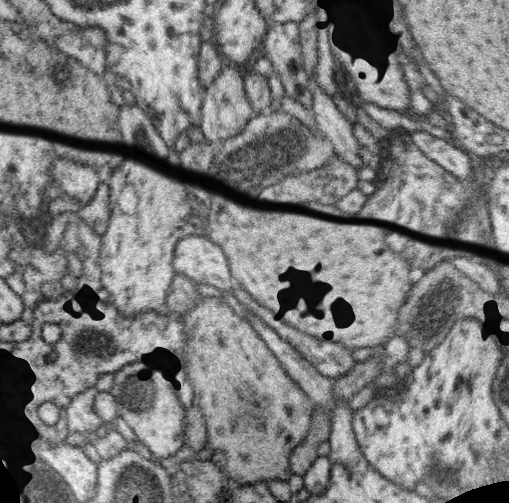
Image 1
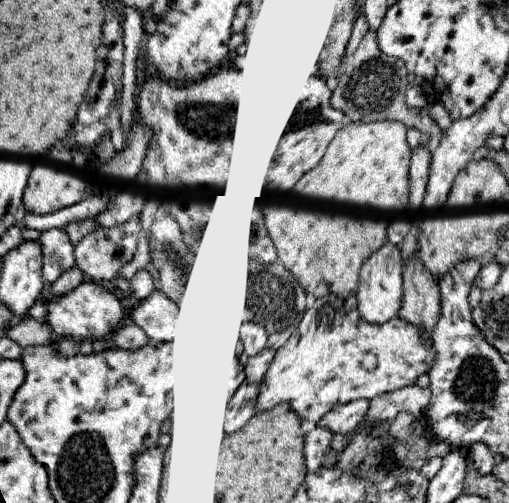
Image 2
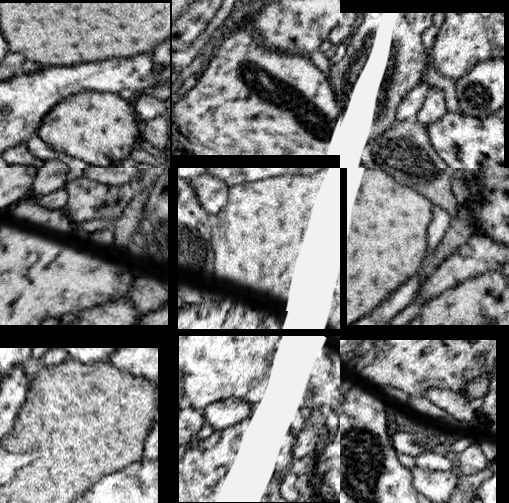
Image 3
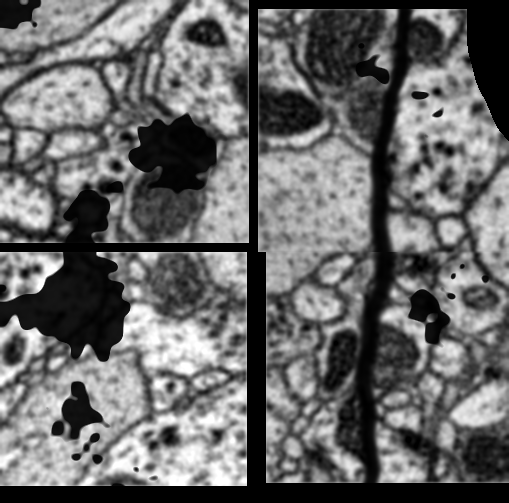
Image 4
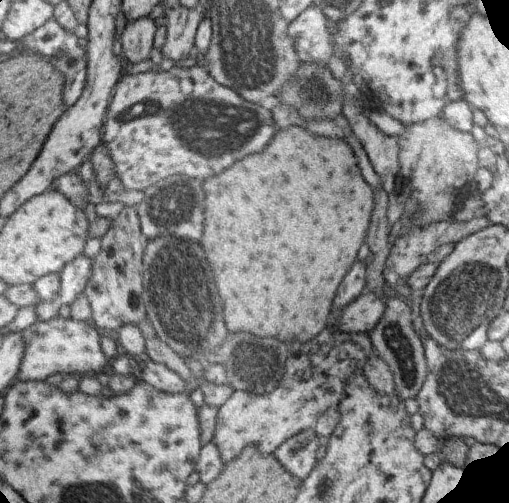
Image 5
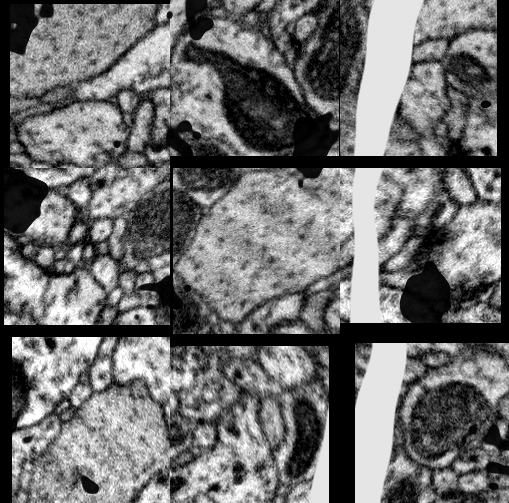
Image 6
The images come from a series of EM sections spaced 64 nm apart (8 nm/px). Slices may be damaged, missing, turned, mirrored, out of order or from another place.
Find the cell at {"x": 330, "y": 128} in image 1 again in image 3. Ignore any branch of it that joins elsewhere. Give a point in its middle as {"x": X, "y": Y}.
{"x": 102, "y": 169}

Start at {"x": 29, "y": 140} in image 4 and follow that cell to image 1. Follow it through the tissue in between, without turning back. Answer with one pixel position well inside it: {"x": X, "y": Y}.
{"x": 287, "y": 7}

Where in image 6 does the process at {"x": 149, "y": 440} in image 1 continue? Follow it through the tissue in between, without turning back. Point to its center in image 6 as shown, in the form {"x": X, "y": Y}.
{"x": 448, "y": 413}

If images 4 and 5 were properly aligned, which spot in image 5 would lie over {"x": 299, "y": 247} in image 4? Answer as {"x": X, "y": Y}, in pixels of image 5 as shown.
{"x": 310, "y": 249}

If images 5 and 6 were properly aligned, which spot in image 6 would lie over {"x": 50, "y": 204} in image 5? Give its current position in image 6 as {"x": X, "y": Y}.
{"x": 110, "y": 114}

